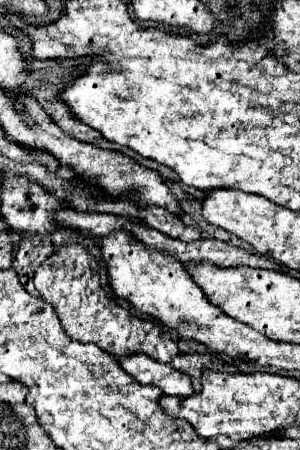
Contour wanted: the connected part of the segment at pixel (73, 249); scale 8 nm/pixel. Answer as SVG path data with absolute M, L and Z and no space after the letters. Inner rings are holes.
M64 245L52 257L48 257L34 275L34 287L38 289L40 297L54 307L66 335L76 339L76 341L96 343L100 349L104 349L106 353L110 353L114 357L144 353L144 355L160 361L160 363L170 363L172 357L178 355L178 345L172 341L169 332L162 330L152 320L132 315L106 297L106 293L104 293L104 289L100 287L100 281L98 281L98 263L82 245Z

